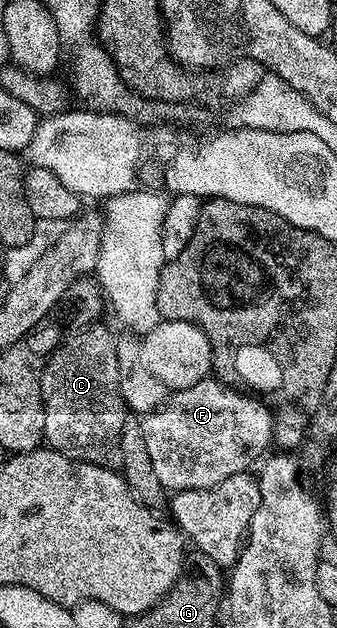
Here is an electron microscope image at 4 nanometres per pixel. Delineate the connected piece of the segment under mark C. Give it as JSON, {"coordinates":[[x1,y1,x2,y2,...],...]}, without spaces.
{"coordinates":[[89,325,70,346,58,346,43,365,44,439,51,449,76,462,116,470,123,460,121,442,128,409,118,373,117,337,100,325]]}

